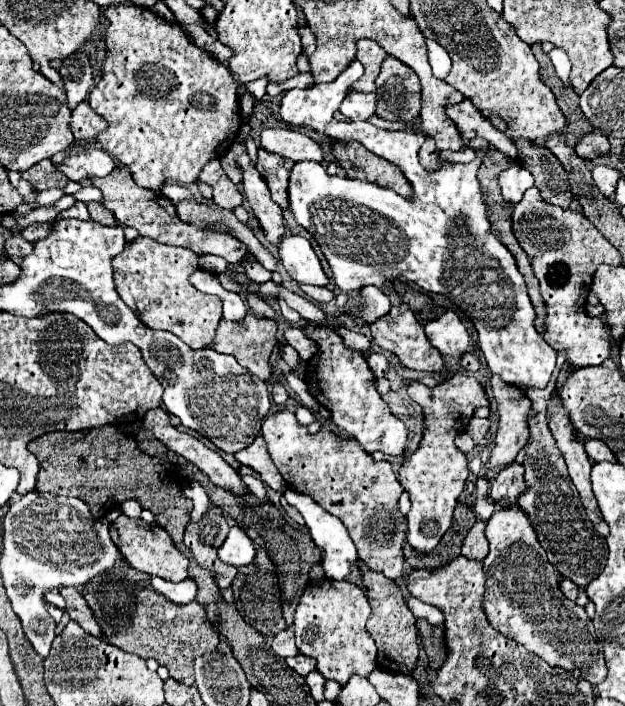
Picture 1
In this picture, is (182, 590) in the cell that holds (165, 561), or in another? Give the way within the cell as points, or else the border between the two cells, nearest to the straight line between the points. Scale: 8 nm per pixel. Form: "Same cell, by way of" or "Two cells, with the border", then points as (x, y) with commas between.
Two cells, with the border (148, 574), (158, 575), (160, 578), (173, 581), (174, 583), (183, 581), (183, 579), (187, 579), (189, 576)

